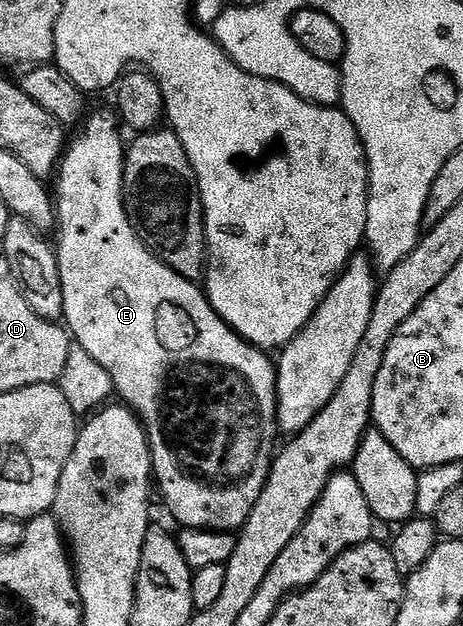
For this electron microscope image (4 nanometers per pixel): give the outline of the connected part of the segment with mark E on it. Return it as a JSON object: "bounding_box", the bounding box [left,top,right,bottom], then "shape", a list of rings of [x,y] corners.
{"bounding_box":[54,110,278,532],"shape":[[[96,110],[87,115],[86,121],[83,123],[84,131],[77,136],[76,139],[67,143],[66,149],[60,159],[59,167],[54,175],[54,183],[56,182],[56,190],[54,186],[54,205],[56,207],[56,225],[54,237],[56,247],[56,259],[58,260],[58,268],[62,276],[62,300],[64,301],[64,316],[63,321],[66,323],[67,329],[70,331],[71,337],[74,339],[75,345],[86,348],[86,352],[90,352],[90,356],[94,356],[94,360],[98,360],[106,372],[110,372],[112,377],[112,384],[117,395],[121,394],[123,403],[128,406],[130,410],[139,418],[140,422],[144,425],[144,431],[148,433],[148,447],[152,453],[152,472],[154,475],[155,485],[160,485],[160,494],[164,497],[164,502],[168,505],[168,510],[177,518],[181,523],[179,524],[184,528],[193,528],[195,530],[226,530],[229,532],[239,531],[244,522],[250,516],[250,512],[254,508],[254,504],[258,504],[258,496],[262,496],[262,488],[266,484],[268,474],[272,470],[272,460],[274,451],[277,449],[276,438],[278,439],[278,427],[276,425],[276,366],[274,365],[267,353],[261,350],[259,346],[253,346],[240,334],[235,334],[231,328],[218,316],[218,312],[214,312],[214,308],[208,303],[208,295],[204,293],[203,289],[193,279],[184,278],[177,272],[171,270],[168,265],[160,261],[153,251],[149,250],[147,242],[140,237],[136,232],[136,227],[132,225],[131,220],[128,219],[128,209],[124,207],[124,155],[126,153],[125,139],[120,139],[120,134],[116,131],[116,122],[118,126],[118,118],[115,113],[112,114],[108,110]]]}

